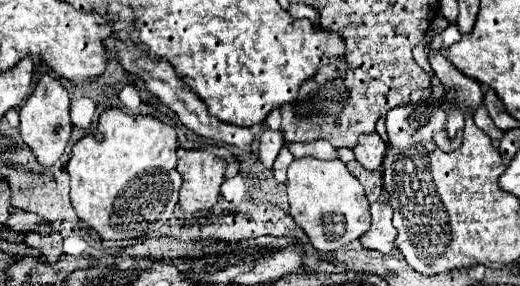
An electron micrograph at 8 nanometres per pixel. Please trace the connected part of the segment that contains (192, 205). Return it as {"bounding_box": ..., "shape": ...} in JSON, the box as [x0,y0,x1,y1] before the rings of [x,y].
{"bounding_box":[178,150,226,214],"shape":[[[180,150],[178,172],[182,174],[180,208],[186,214],[210,212],[220,198],[226,160],[208,150]]]}

